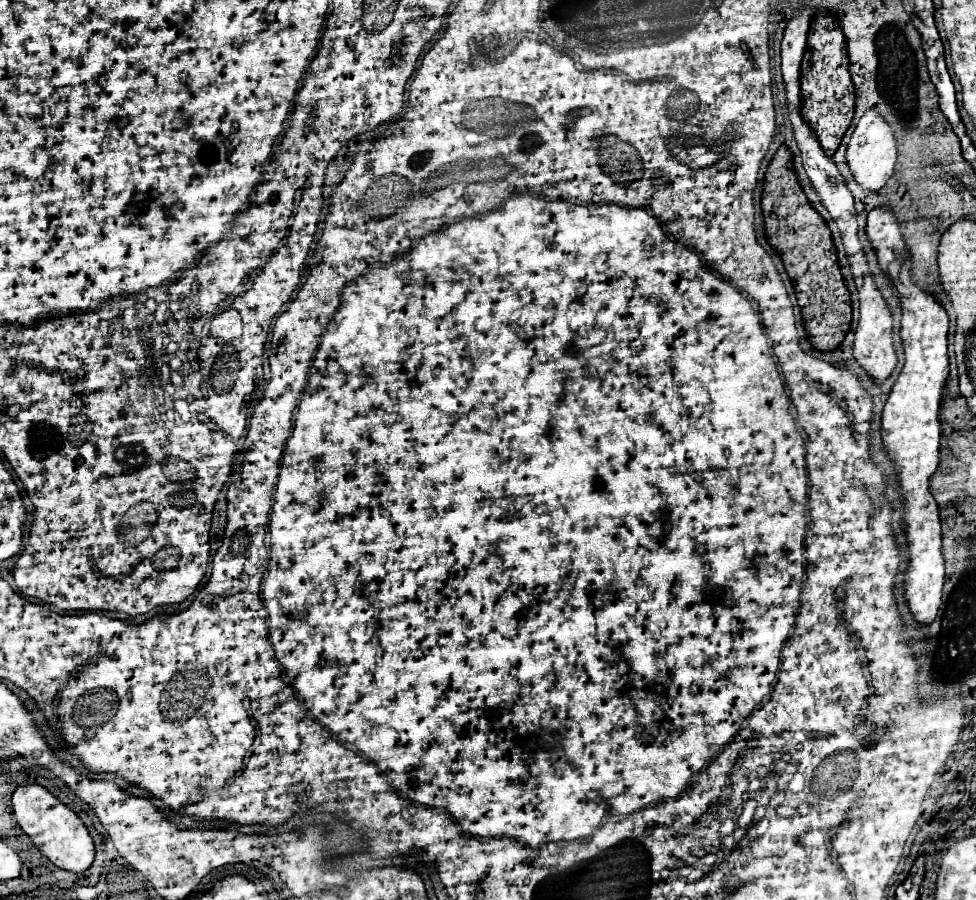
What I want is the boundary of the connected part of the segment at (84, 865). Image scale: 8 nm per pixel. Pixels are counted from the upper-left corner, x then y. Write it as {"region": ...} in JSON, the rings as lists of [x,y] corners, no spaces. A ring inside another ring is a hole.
{"region":[[[24,784],[18,786],[12,794],[12,810],[18,820],[18,826],[24,830],[24,834],[30,836],[34,846],[46,856],[54,866],[84,874],[94,860],[94,842],[86,830],[86,826],[80,822],[80,818],[64,806],[60,800],[56,800],[46,788],[38,784]]]}

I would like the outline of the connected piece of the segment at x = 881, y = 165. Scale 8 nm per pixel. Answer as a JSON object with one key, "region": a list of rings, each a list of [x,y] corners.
{"region":[[[866,112],[860,118],[860,122],[854,128],[854,134],[850,138],[850,146],[846,150],[846,162],[848,162],[848,168],[854,176],[854,180],[868,192],[878,192],[892,176],[894,164],[896,164],[896,140],[894,140],[888,124],[884,120],[880,120],[880,116],[876,116],[876,112]]]}

